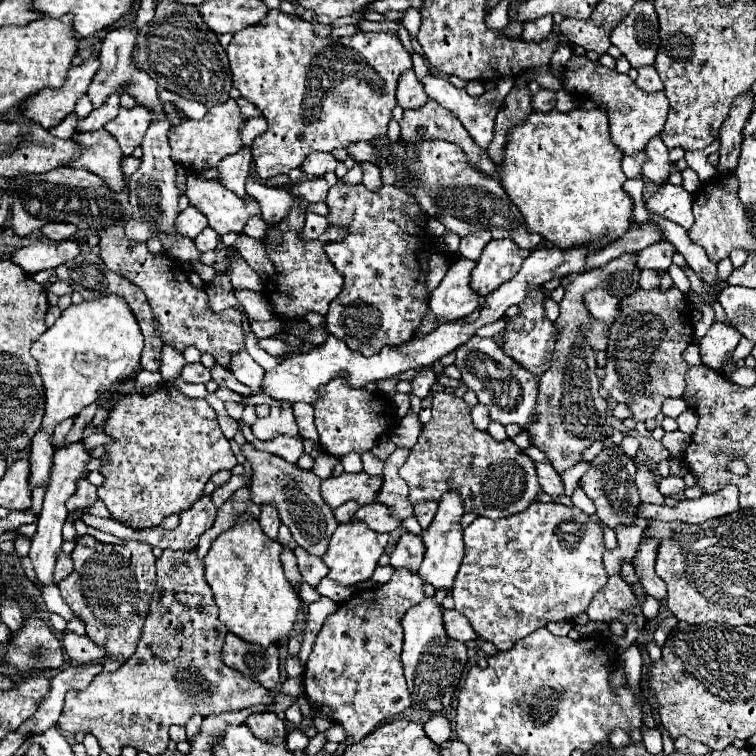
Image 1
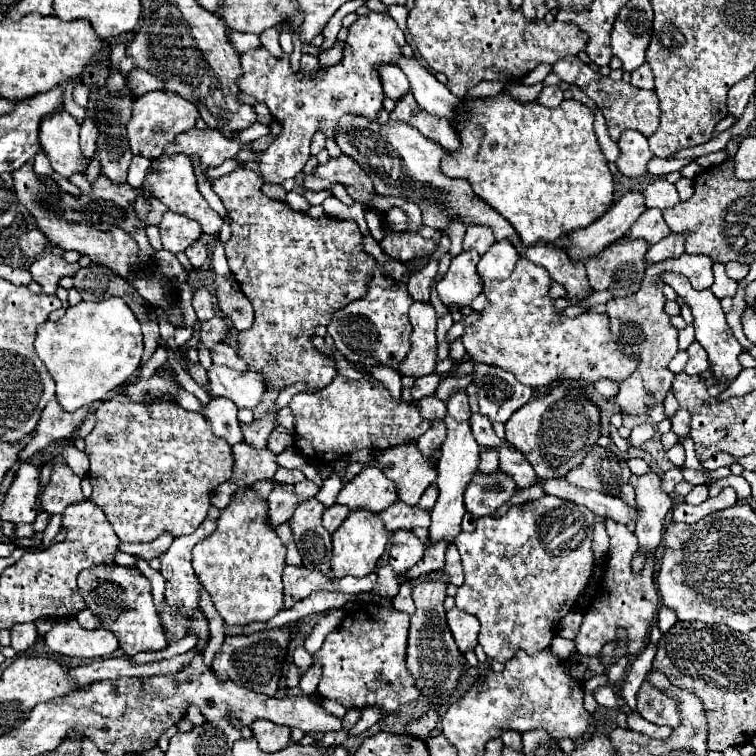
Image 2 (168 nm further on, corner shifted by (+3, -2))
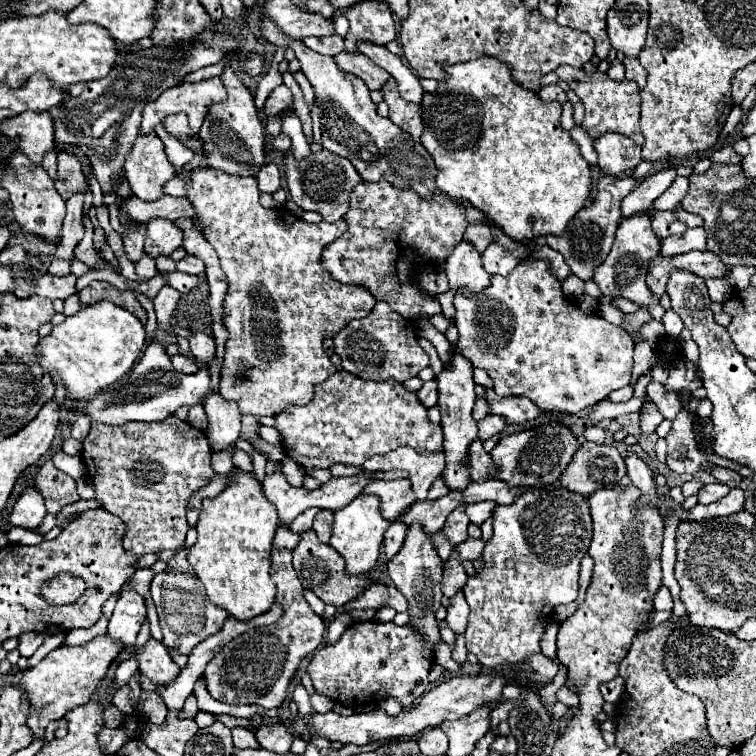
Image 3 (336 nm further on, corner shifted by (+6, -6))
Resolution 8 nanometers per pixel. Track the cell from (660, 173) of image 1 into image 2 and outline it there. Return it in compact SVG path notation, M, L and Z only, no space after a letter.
M627 129L619 139L621 157L617 159L617 169L625 177L641 177L647 173L647 163L651 161L651 149L647 143L647 137L639 131Z

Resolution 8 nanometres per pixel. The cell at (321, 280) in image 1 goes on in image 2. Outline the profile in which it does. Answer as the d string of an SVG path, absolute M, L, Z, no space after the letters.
M239 167L237 171L223 175L211 183L213 191L221 197L231 215L233 233L229 243L225 245L229 267L243 287L245 297L253 303L255 309L253 327L241 331L237 337L237 353L245 359L249 369L255 369L267 377L269 391L265 393L263 401L253 409L257 419L269 415L279 389L283 387L305 381L309 389L323 389L331 383L331 379L337 375L335 363L325 361L323 355L311 347L309 337L315 333L313 329L317 325L327 325L331 321L333 311L365 295L367 279L375 267L375 259L361 249L361 231L354 221L333 219L327 215L318 219L307 217L305 213L291 209L285 201L269 199L267 195L263 195L261 185L263 181L257 179L257 173L247 167Z

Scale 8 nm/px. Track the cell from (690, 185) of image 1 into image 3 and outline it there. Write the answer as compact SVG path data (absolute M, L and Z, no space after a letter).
M676 207L676 209L674 209L674 213L676 213L676 215L680 215L682 223L686 223L688 227L700 227L700 225L702 225L702 219L700 219L698 215L694 215L694 213L688 213L688 211L680 209L680 207Z

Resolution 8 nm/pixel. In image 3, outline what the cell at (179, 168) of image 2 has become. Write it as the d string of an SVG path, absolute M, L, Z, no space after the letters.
M156 133L136 137L124 161L124 173L132 193L142 201L156 201L162 197L162 185L176 175Z

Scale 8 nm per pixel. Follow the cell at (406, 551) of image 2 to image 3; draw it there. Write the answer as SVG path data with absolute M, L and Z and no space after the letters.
M394 521L390 527L388 527L388 531L384 533L384 553L386 553L386 557L388 559L392 559L398 551L400 551L400 547L402 547L402 543L404 543L404 539L406 539L406 525L404 523L400 523L400 521Z

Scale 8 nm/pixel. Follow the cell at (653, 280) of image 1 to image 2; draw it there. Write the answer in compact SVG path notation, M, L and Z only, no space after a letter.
M667 271L667 273L663 273L661 275L661 281L663 283L669 283L675 291L677 291L677 295L679 297L683 297L689 305L691 305L691 311L693 311L693 317L695 317L695 339L703 345L703 349L707 351L707 355L709 355L709 361L711 361L711 371L713 371L713 375L717 377L717 381L725 381L725 379L735 379L737 375L739 375L739 371L743 369L741 365L739 365L739 353L743 351L743 347L739 345L739 341L733 337L733 333L731 333L731 327L727 325L727 321L725 321L725 313L723 313L723 309L721 309L721 305L719 305L719 299L709 291L709 289L705 289L705 291L695 291L693 287L691 287L691 283L687 281L687 277L683 277L683 275L679 275L679 273L673 273L673 271Z

